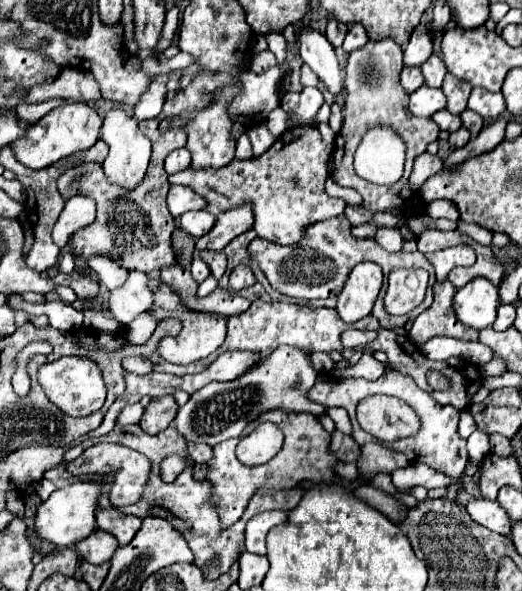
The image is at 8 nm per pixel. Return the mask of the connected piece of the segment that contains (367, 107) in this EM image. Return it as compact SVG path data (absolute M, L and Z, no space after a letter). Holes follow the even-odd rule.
M393 39L369 41L361 49L349 53L349 61L345 67L345 121L343 121L341 131L335 137L335 151L333 151L335 167L333 167L331 179L341 187L357 189L363 195L363 207L367 207L373 213L393 211L393 205L395 205L409 217L409 211L419 213L421 211L419 205L423 203L419 193L411 191L411 187L409 187L411 167L413 167L415 157L425 153L429 143L437 141L439 127L433 119L415 117L407 109L409 93L399 83L399 75L401 75L403 67L405 67L403 65L403 49ZM383 123L387 123L387 127L395 127L399 131L399 135L403 137L403 141L407 143L407 161L405 161L403 179L401 179L401 183L395 183L391 187L367 183L367 181L359 179L353 171L353 153L355 153L361 137L365 135L367 129L371 129L375 125L383 125ZM409 203L411 203L411 207L409 207Z

